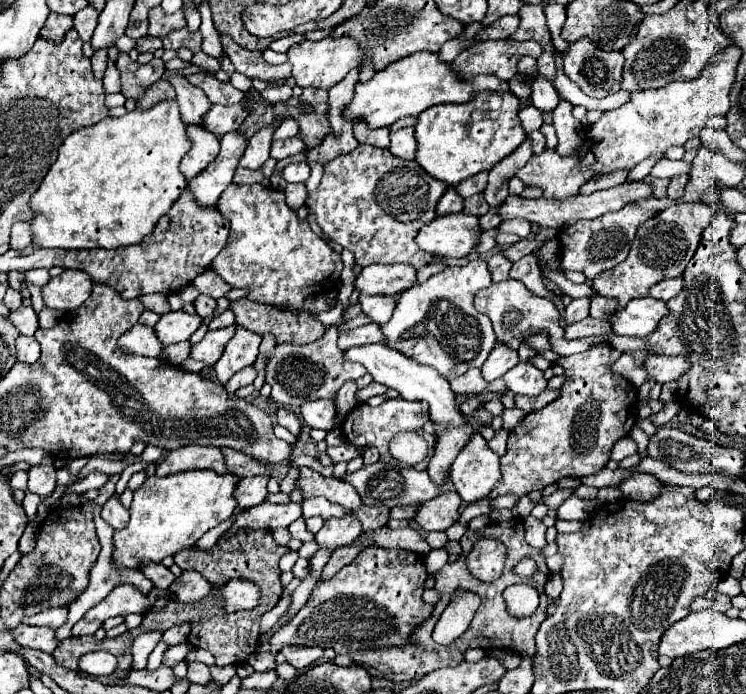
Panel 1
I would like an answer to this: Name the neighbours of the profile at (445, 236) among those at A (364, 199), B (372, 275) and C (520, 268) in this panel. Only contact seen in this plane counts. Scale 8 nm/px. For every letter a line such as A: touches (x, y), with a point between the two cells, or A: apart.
A: touches (419, 245)
B: apart
C: apart

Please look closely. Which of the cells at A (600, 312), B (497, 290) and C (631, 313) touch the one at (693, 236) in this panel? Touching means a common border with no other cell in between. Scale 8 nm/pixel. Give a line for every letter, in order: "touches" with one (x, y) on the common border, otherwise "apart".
A: touches (609, 297)
B: apart
C: touches (631, 300)

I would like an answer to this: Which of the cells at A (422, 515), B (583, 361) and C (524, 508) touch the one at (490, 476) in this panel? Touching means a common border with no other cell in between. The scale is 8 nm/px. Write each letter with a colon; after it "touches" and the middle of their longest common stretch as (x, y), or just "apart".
A: touches (459, 495)
B: touches (499, 478)
C: apart

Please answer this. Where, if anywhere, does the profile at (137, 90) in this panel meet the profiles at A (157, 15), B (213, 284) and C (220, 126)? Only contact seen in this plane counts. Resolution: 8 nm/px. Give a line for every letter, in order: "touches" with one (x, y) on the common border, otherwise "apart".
A: apart
B: apart
C: apart

